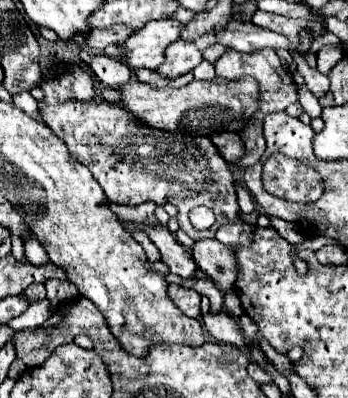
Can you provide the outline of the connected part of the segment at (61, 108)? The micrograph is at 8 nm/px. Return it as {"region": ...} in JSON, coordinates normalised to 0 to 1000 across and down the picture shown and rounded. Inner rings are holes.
{"region":[[[118,251],[112,271],[124,307],[193,362],[204,387],[261,427],[319,508],[359,518],[399,518],[422,503],[451,518],[486,508],[514,528],[514,573],[555,603],[618,598],[629,568],[687,553],[664,427],[601,347],[417,327],[422,317],[388,317],[388,307],[365,296],[365,276],[313,256],[187,256],[135,266]],[[560,518],[595,518],[618,533],[618,563],[601,578],[566,583],[549,568],[543,528]]]}

